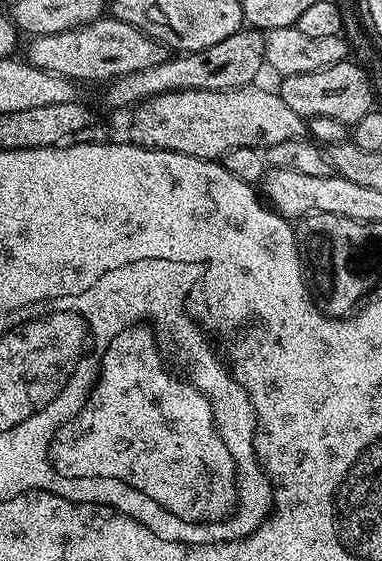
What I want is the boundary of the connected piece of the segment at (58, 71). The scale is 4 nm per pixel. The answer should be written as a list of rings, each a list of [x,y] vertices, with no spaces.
[[[102,18],[92,20],[78,28],[59,34],[35,36],[28,41],[29,49],[23,53],[24,59],[44,72],[54,72],[56,76],[66,76],[68,80],[105,80],[112,82],[118,76],[135,74],[147,70],[147,66],[159,66],[167,58],[164,44],[143,34],[140,28],[122,20]]]

